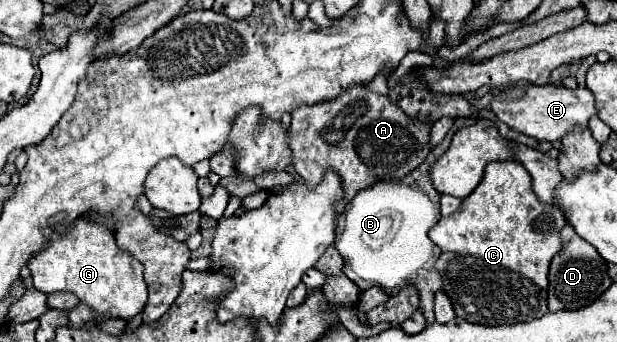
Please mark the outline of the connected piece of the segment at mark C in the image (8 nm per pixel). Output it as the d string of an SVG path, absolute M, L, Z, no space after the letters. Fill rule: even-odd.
M491 161L479 187L463 199L461 207L429 231L431 241L441 247L441 257L435 267L443 279L443 291L453 303L455 315L477 325L513 325L533 321L547 313L547 271L551 259L561 249L559 231L565 225L565 215L557 205L547 205L537 199L531 187L531 175L519 161Z

